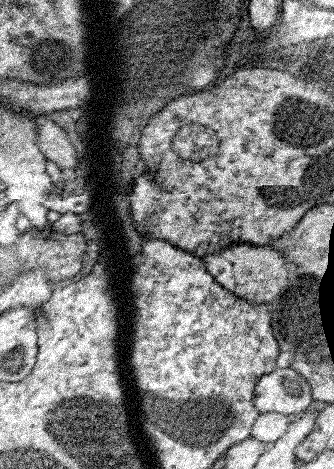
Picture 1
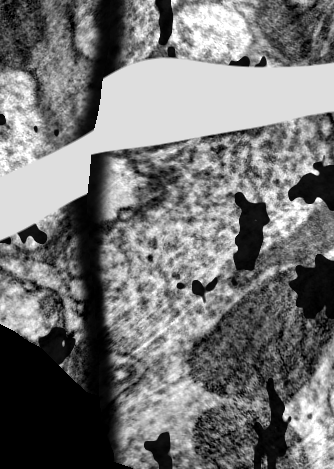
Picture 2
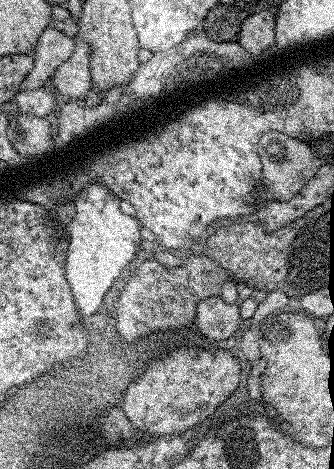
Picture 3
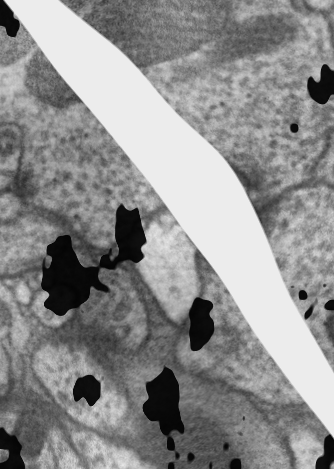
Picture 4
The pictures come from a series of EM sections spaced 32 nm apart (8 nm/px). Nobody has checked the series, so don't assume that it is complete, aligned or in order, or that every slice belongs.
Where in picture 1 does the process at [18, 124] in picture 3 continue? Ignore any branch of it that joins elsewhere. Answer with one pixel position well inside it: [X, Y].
[285, 390]

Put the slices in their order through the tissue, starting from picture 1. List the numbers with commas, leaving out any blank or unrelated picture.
1, 2, 4, 3

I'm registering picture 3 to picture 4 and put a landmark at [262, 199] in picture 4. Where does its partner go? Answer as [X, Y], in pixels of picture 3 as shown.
[61, 215]

